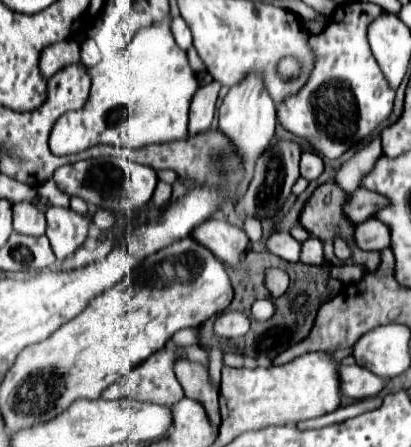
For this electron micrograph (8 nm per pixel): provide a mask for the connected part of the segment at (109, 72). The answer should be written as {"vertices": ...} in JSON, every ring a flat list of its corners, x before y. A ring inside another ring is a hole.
{"vertices":[[168,20,158,22,154,26,138,30,128,48,114,60,104,60,88,70,92,78,90,100,82,110,66,112,54,126,50,136,50,150,58,156,62,154,78,154,96,144,110,146,128,146,142,148,146,144,182,140,188,136,188,108,190,100,198,88,198,80,194,70,188,64,186,52,180,50,172,38]]}

